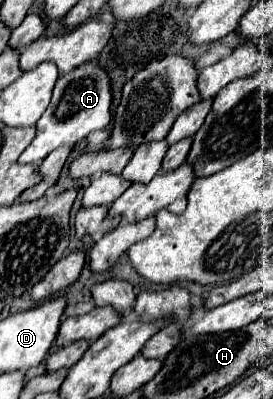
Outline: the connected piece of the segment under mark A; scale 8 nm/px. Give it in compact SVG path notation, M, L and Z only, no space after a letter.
M96 61L82 63L82 67L76 67L74 71L60 75L52 93L52 101L36 123L36 137L24 149L18 163L40 163L56 147L76 145L88 133L96 129L104 129L112 119L110 105L112 105L110 75Z

